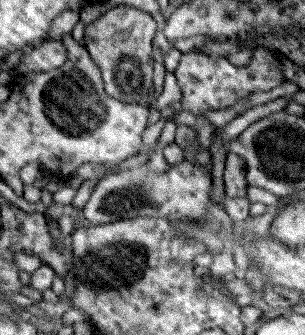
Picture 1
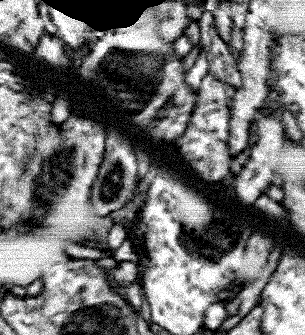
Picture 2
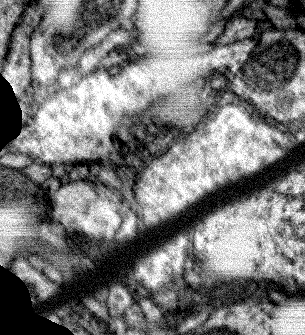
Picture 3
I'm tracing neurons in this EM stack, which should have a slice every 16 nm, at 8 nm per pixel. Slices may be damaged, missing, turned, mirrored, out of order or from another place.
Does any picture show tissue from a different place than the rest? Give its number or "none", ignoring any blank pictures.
3

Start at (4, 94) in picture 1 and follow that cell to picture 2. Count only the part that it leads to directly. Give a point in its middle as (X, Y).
(214, 314)

